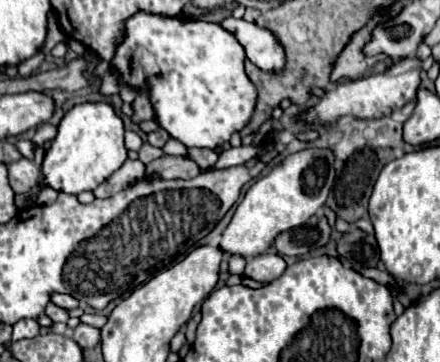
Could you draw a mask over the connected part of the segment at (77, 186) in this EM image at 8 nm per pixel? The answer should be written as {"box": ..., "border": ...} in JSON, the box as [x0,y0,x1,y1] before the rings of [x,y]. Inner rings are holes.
{"box":[41,103,127,193],"border":[[[79,103],[67,111],[67,115],[59,123],[59,133],[53,139],[49,151],[45,153],[41,171],[45,175],[45,185],[65,191],[65,193],[81,193],[93,191],[99,183],[103,183],[113,171],[117,171],[125,159],[127,149],[123,145],[123,121],[115,113],[111,103]]]}

